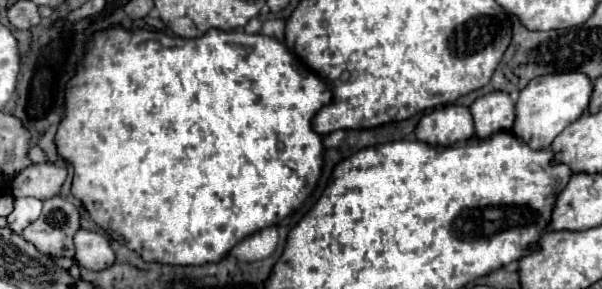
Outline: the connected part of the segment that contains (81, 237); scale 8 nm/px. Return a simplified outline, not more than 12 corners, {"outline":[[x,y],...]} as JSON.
{"outline":[[78,229],[74,259],[80,267],[102,271],[114,251],[100,233]]}

